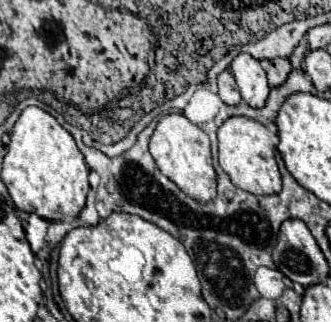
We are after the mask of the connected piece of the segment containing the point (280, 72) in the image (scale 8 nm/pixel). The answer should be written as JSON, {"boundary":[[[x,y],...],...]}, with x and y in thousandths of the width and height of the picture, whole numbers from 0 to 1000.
{"boundary":[[[858,177],[816,183],[810,189],[810,258],[816,258],[816,270],[852,264],[852,252],[870,239],[876,214],[882,214],[882,202],[870,183],[858,183]]]}

